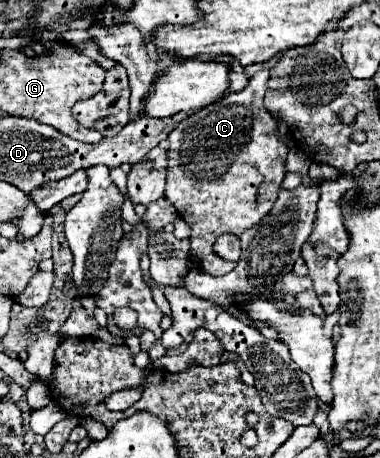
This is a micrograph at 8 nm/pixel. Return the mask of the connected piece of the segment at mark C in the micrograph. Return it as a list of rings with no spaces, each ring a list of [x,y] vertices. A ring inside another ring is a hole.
[[[269,70],[257,72],[245,90],[227,94],[215,104],[189,114],[167,138],[171,146],[165,198],[191,226],[189,254],[211,276],[223,276],[237,266],[237,262],[217,258],[213,242],[225,232],[241,236],[249,226],[261,222],[273,208],[287,174],[285,158],[289,148],[279,136],[277,120],[263,106],[267,80]]]

